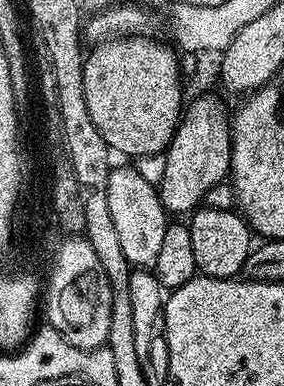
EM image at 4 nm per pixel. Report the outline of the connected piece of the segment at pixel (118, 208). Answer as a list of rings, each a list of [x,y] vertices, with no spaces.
[[[115,165],[108,176],[108,212],[120,240],[120,252],[124,252],[131,267],[153,268],[168,225],[168,213],[162,206],[159,187],[144,180],[133,165]]]

